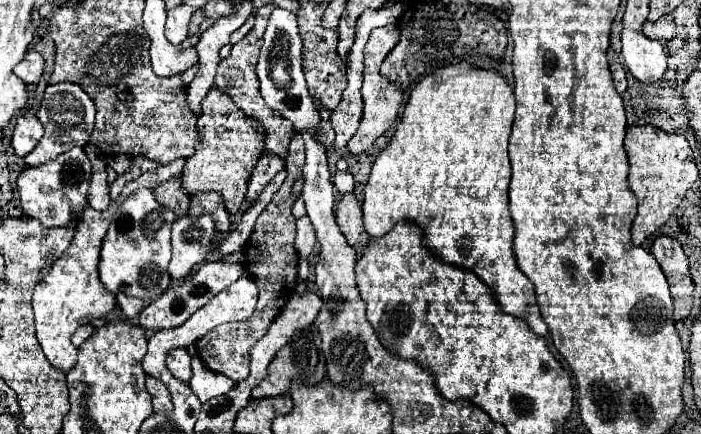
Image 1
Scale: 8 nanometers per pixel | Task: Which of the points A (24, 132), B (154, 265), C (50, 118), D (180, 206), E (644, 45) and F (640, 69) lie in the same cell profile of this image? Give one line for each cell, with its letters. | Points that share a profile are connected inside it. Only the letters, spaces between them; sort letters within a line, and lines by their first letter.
A
B
C
D
E F

